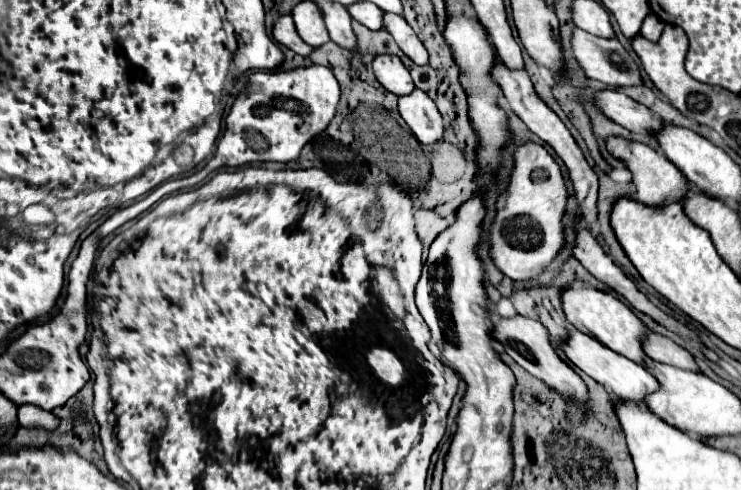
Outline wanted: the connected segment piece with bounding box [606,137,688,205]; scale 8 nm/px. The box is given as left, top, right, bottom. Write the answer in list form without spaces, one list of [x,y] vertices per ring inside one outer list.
[[[608,137],[606,139],[606,149],[612,157],[620,159],[626,169],[632,175],[632,185],[634,185],[634,199],[638,199],[640,203],[646,205],[668,205],[672,201],[682,201],[684,193],[688,191],[688,181],[684,179],[684,175],[658,151],[654,151],[652,147],[632,141],[632,139],[622,139],[622,137]]]

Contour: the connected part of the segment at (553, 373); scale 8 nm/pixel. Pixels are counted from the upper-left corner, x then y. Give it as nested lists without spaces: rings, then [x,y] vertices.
[[[514,315],[514,317],[502,317],[498,323],[492,323],[492,337],[504,345],[504,351],[520,365],[524,367],[528,373],[532,373],[534,377],[546,381],[554,391],[558,391],[564,397],[576,399],[576,401],[584,401],[588,395],[588,389],[584,385],[584,381],[556,355],[550,339],[548,339],[548,331],[544,325],[540,325],[534,319],[522,317],[522,315]]]

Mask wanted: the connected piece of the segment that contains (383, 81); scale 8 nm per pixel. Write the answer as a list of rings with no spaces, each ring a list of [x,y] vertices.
[[[378,55],[378,57],[374,57],[372,67],[374,67],[374,75],[376,75],[378,83],[386,91],[390,91],[398,97],[412,93],[414,81],[396,55]]]

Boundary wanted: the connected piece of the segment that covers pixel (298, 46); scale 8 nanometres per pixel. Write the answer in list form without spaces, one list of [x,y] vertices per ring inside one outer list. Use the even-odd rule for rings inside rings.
[[[290,15],[278,17],[278,19],[274,21],[272,35],[274,35],[274,39],[276,39],[280,45],[292,49],[294,53],[298,53],[298,55],[302,55],[302,57],[308,57],[308,55],[312,53],[312,47],[306,45],[306,43],[298,37],[298,33],[296,33],[296,29],[294,29],[294,23],[292,23],[292,17],[290,17]]]

